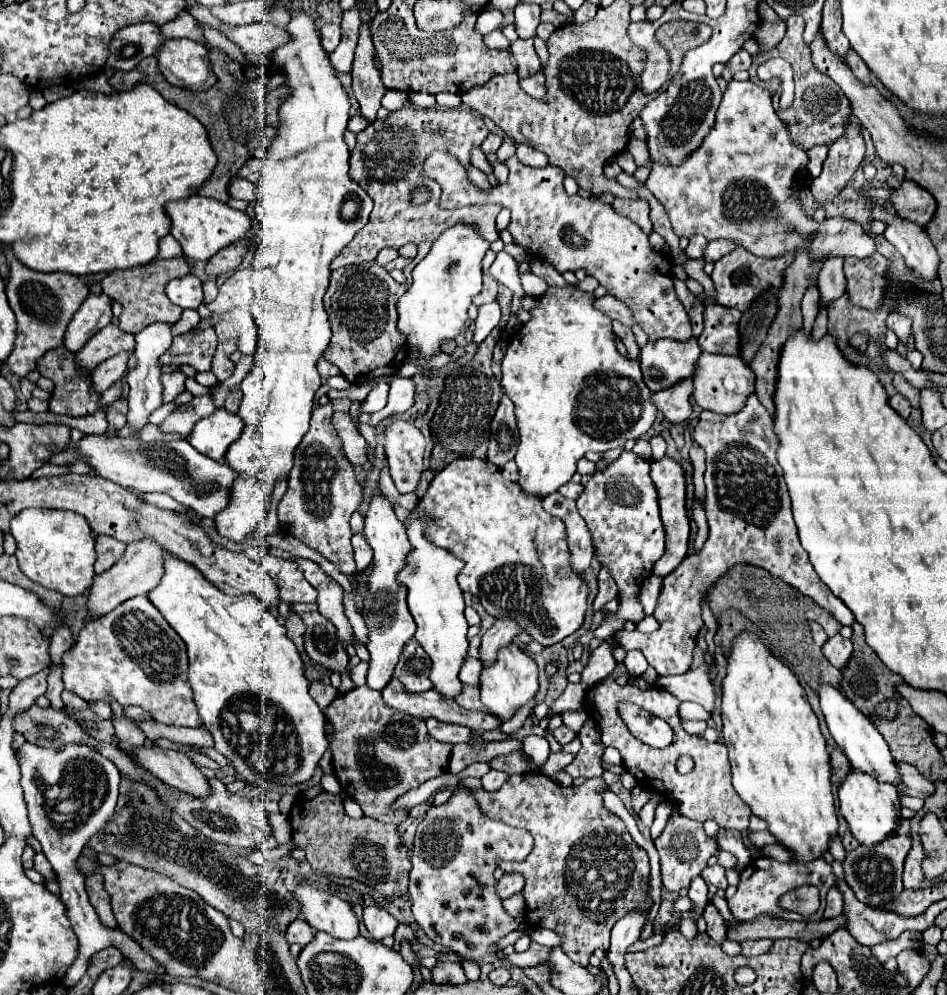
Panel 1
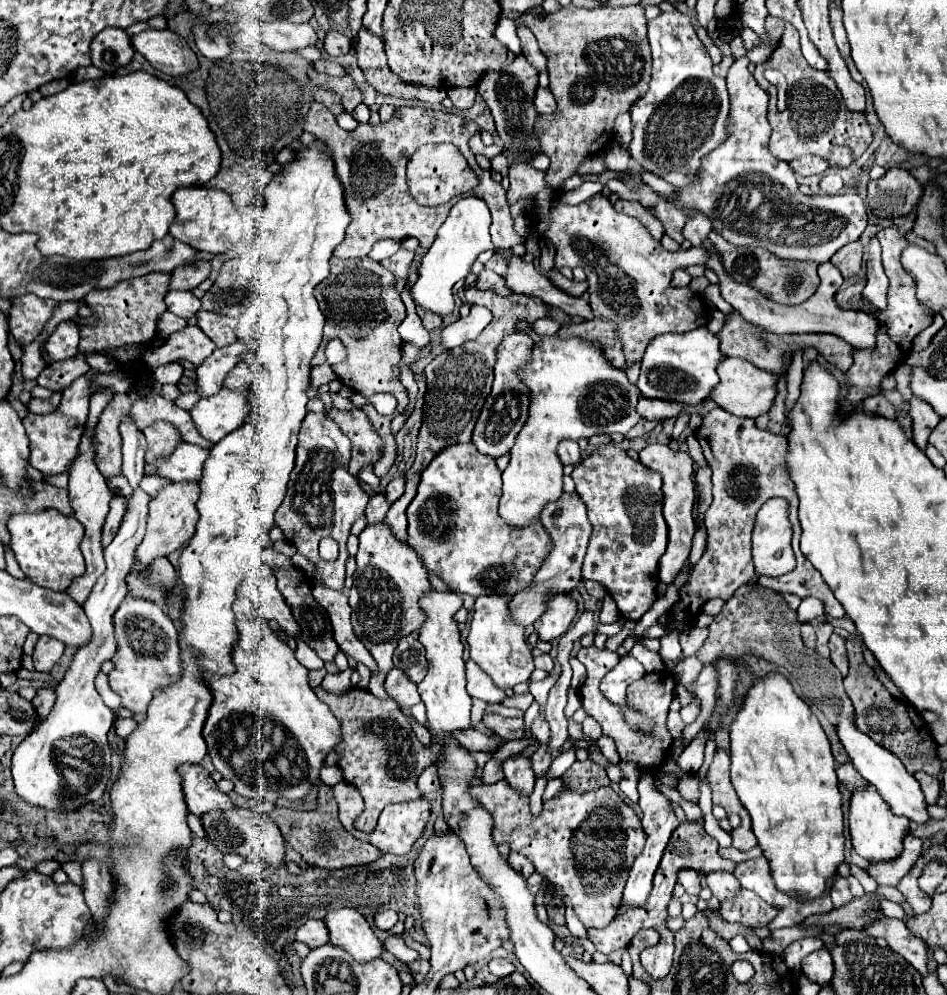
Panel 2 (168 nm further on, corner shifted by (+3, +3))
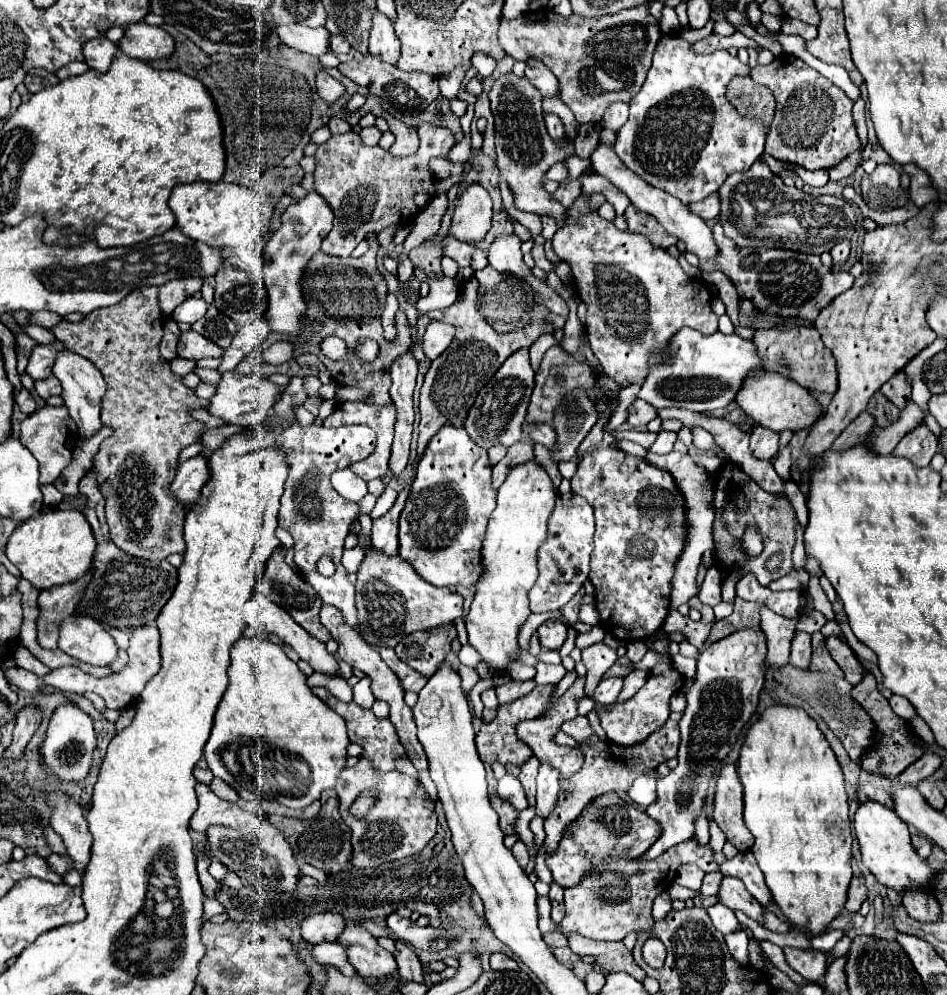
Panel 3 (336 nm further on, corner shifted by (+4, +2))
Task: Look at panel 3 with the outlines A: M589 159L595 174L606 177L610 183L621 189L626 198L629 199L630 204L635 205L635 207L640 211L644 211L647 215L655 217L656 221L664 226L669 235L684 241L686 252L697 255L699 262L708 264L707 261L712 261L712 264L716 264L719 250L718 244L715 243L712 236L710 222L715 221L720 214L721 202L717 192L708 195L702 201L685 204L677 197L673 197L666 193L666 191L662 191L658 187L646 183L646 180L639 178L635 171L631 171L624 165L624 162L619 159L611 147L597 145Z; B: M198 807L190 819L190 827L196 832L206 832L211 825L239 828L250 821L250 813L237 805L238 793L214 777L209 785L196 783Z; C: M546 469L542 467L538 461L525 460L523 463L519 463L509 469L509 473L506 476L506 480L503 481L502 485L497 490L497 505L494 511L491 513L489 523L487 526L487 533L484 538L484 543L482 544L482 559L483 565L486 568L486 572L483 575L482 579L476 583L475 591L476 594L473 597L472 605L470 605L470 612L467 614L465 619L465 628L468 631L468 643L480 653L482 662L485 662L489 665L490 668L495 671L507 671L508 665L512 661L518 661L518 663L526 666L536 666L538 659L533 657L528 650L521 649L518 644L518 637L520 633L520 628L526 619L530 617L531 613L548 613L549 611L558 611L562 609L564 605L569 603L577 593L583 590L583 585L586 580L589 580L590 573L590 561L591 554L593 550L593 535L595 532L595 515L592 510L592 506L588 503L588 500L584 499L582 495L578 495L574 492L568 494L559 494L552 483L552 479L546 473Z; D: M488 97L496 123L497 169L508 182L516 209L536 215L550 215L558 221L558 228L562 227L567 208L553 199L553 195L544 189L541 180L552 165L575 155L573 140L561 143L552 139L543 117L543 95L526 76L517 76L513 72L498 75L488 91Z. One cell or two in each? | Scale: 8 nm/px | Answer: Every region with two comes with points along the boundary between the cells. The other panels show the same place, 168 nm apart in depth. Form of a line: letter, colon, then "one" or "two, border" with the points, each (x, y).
A: two, border (687, 204), (689, 210), (709, 223)
B: two, border (209, 786), (221, 798), (236, 803)
C: two, border (558, 493), (549, 515), (545, 539), (536, 552), (538, 574), (527, 593), (531, 612)
D: one

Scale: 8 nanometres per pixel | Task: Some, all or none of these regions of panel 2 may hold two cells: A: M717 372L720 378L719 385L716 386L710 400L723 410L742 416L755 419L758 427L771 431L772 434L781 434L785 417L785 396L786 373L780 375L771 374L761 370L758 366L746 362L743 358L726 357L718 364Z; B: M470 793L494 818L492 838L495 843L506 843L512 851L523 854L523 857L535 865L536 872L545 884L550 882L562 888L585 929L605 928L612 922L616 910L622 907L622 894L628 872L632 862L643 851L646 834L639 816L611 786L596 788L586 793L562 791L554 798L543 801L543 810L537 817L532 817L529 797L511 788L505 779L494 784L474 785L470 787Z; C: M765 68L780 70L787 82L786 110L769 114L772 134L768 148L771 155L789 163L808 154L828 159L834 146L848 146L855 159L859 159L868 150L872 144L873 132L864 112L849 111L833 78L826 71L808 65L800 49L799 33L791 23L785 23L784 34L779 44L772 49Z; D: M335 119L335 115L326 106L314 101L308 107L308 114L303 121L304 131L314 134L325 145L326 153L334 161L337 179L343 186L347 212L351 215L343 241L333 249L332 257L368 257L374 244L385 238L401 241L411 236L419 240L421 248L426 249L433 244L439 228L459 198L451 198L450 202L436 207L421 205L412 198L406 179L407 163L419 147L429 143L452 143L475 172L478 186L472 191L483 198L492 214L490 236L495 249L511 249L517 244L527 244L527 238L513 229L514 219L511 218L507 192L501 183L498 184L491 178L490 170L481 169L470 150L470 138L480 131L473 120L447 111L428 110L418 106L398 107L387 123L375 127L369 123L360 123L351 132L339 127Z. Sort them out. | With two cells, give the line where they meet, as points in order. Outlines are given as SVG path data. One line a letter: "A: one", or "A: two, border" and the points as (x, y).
A: two, border (777, 376), (777, 390), (772, 405), (766, 412), (760, 414), (755, 419)
B: one
C: one
D: one

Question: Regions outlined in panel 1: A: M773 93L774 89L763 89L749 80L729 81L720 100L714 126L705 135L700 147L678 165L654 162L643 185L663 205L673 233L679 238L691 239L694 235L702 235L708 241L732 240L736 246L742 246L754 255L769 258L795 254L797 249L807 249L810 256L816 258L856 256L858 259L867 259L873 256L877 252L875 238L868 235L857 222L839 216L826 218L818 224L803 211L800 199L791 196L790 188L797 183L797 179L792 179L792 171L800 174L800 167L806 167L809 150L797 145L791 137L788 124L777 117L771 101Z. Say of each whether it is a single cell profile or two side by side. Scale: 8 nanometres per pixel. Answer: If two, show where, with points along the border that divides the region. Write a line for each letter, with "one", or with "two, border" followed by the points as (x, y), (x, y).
A: one

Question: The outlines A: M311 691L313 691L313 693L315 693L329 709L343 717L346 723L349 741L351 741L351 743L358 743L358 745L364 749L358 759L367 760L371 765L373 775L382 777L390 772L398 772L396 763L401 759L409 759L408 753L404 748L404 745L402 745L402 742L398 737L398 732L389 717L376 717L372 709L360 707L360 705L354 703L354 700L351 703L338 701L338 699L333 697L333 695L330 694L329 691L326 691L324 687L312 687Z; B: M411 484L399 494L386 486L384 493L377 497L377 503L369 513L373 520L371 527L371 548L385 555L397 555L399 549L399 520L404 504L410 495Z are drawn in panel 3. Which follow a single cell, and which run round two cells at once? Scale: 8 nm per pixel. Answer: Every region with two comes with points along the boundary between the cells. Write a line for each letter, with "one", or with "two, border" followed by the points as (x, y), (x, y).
A: one
B: two, border (398, 494), (392, 506), (384, 514), (372, 519)

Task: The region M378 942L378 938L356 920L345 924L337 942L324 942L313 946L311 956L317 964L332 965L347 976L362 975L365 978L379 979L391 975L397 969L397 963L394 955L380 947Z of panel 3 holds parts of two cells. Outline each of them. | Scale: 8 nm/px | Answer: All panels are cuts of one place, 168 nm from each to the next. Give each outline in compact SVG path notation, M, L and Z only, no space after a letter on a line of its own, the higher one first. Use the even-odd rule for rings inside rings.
M359 920L347 922L337 939L337 943L345 947L348 962L354 967L357 975L376 979L391 975L397 969L394 955L380 947L378 942L378 938L365 929Z
M324 942L313 946L311 956L317 964L332 965L337 969L342 970L342 973L347 976L357 975L354 967L351 967L346 956L345 947L337 942Z

